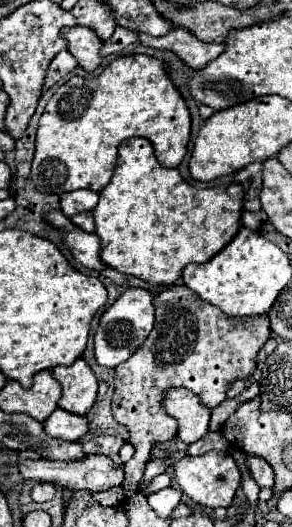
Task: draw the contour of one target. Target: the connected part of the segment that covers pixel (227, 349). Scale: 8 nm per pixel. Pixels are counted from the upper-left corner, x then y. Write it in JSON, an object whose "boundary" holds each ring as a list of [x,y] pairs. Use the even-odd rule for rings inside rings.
{"boundary":[[[174,284],[174,286],[166,288],[164,292],[160,292],[154,298],[154,306],[156,306],[154,330],[150,332],[150,336],[146,338],[142,348],[138,348],[138,352],[134,356],[130,356],[130,360],[126,360],[114,368],[116,370],[116,390],[112,396],[112,414],[120,424],[124,424],[128,428],[130,442],[136,448],[136,454],[132,456],[132,460],[128,460],[124,464],[126,478],[124,478],[123,490],[127,491],[128,495],[124,503],[125,510],[126,502],[132,494],[142,494],[136,491],[138,491],[138,482],[144,474],[144,468],[146,468],[146,462],[150,456],[150,448],[156,442],[172,440],[178,430],[178,422],[160,408],[162,394],[172,386],[182,386],[182,388],[188,388],[190,392],[194,392],[206,408],[216,408],[226,398],[228,386],[232,382],[246,380],[254,374],[256,356],[258,356],[260,348],[266,344],[266,340],[270,338],[268,316],[230,318],[216,306],[210,306],[206,300],[202,300],[196,292],[192,292],[184,284]]]}

